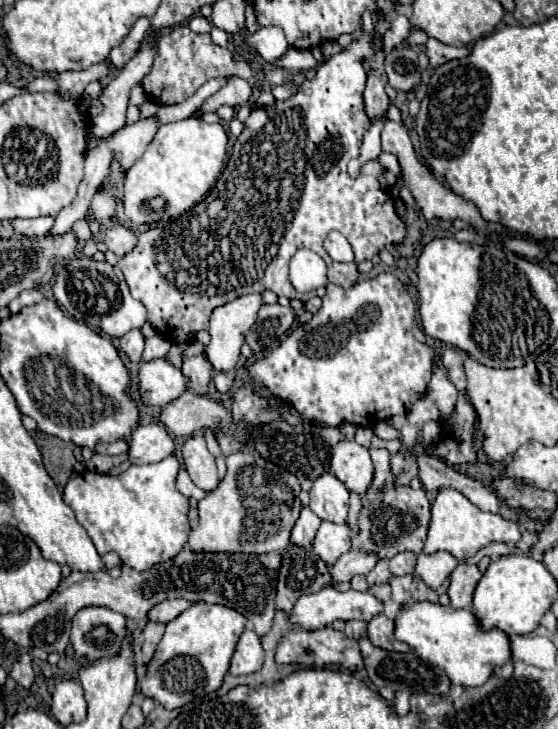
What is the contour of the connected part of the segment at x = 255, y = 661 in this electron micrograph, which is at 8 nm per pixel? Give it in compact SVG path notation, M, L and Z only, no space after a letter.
M246 628L238 640L228 672L230 674L252 674L262 668L262 660L264 660L264 650L262 650L260 636L252 628Z

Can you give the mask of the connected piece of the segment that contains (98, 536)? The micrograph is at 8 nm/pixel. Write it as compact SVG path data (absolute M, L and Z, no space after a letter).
M168 456L154 464L140 464L140 466L130 464L130 468L118 476L86 470L82 474L74 474L68 480L68 484L64 486L64 502L76 512L80 526L88 532L100 556L108 552L116 552L124 564L144 572L156 564L172 560L172 556L176 556L184 548L188 532L190 532L188 498L184 498L174 486L178 468L180 464L176 456Z

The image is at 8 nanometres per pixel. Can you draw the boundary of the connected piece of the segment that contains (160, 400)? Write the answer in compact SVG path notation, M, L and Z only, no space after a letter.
M164 358L142 362L138 378L138 392L142 396L142 402L152 406L166 406L180 398L184 390L188 390L188 378L182 374L180 368L172 366Z

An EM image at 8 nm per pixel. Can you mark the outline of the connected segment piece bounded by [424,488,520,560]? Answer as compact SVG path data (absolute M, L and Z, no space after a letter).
M444 488L438 492L432 504L432 518L428 526L424 554L436 554L444 550L444 552L450 552L458 560L466 560L492 542L512 542L514 544L518 540L520 540L520 528L514 520L504 520L498 514L482 512L458 490Z

